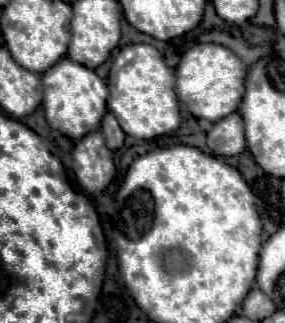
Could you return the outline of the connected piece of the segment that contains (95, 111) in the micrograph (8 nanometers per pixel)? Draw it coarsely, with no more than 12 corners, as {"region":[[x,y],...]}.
{"region":[[62,57],[42,75],[52,129],[70,139],[96,131],[108,87]]}

